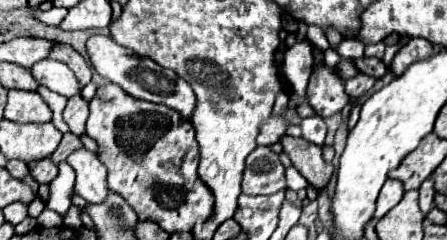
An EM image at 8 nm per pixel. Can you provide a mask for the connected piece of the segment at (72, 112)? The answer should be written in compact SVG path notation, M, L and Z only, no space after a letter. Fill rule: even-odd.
M79 94L67 100L67 106L63 110L63 120L67 122L69 132L73 132L75 136L83 136L85 134L87 116L89 116L87 100L83 100Z

